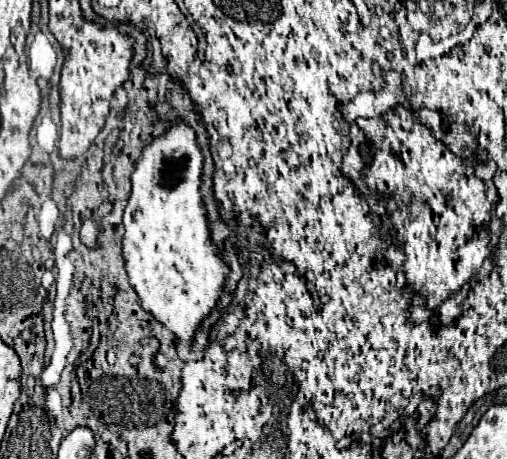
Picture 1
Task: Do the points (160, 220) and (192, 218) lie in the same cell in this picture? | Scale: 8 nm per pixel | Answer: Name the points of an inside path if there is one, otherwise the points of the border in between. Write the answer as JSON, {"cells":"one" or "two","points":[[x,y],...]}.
{"cells":"one","points":[[176,215]]}

